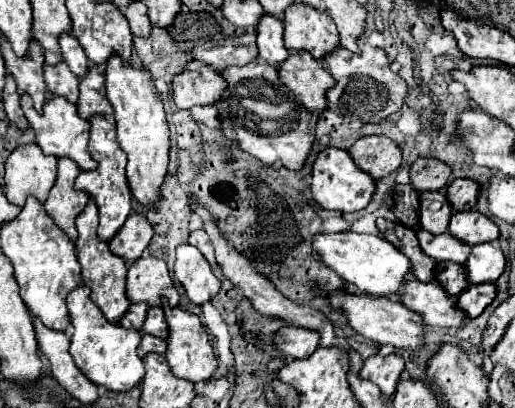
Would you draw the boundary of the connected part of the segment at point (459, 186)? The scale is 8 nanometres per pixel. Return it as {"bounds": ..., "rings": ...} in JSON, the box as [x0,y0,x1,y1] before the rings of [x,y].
{"bounds":[446,179,478,211],"rings":[[[454,179],[446,187],[446,199],[454,211],[468,211],[474,207],[478,195],[478,183],[470,179]]]}

